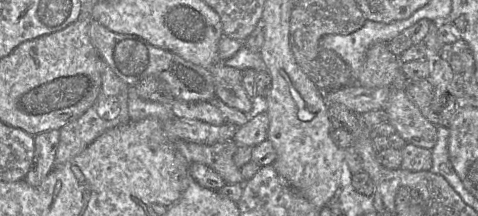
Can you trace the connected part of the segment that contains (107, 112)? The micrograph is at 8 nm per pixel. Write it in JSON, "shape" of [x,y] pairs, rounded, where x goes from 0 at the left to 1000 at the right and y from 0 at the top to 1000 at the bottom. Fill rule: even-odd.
{"shape":[[[215,287],[211,329],[211,407],[197,477],[161,551],[134,579],[126,606],[126,648],[113,773],[132,764],[176,699],[197,648],[228,597],[272,560],[268,523],[270,398]]]}

